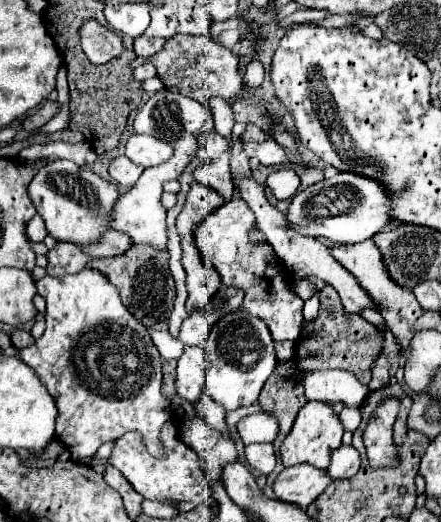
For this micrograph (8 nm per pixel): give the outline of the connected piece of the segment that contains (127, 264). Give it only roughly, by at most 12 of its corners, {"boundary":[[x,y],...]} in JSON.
{"boundary":[[133,244],[93,258],[145,326],[173,312],[169,252]]}

